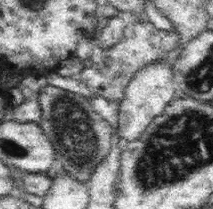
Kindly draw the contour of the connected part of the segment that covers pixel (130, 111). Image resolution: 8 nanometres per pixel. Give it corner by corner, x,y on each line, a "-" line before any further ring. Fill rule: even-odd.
151,62
147,68
141,68
133,76
129,86
125,88
123,100
119,102
119,119
117,120
117,136
122,143
134,142
144,136
151,122
163,114
165,107
175,100
177,92
172,67
164,62

